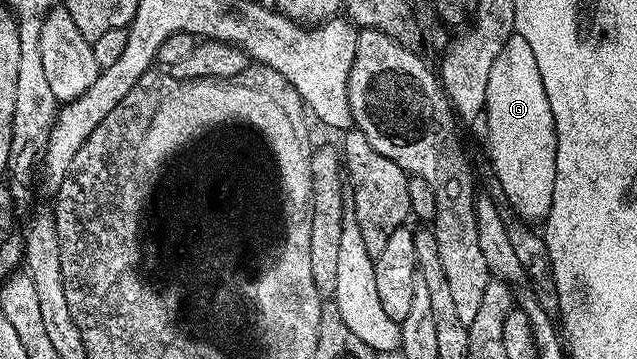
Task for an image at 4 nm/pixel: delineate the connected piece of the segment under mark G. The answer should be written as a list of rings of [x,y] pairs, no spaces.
[[[514,34],[507,38],[487,80],[487,95],[483,112],[483,124],[489,134],[489,155],[487,161],[493,166],[493,176],[501,186],[501,195],[510,203],[511,211],[526,221],[544,220],[551,209],[555,193],[555,153],[557,152],[557,134],[555,117],[551,117],[551,101],[543,89],[543,77],[539,77],[539,65],[535,62],[535,53],[527,45],[527,37]]]

